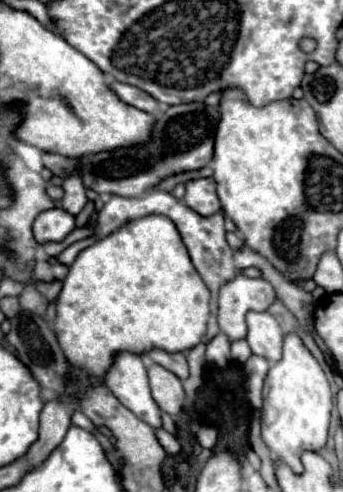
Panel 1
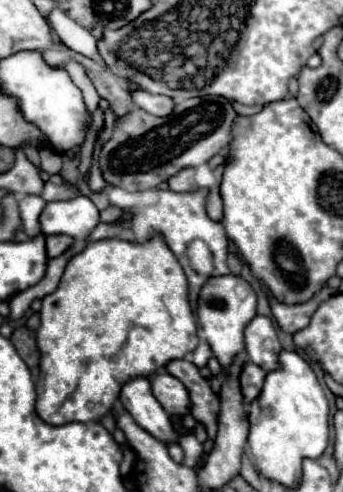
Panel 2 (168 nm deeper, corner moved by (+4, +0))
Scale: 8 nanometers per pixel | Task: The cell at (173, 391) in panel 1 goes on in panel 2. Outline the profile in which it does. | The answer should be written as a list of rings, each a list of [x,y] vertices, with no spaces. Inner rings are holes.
[[[159,369],[151,377],[151,389],[155,399],[169,415],[181,417],[189,413],[189,393],[185,385],[177,377],[169,375],[165,369]]]

